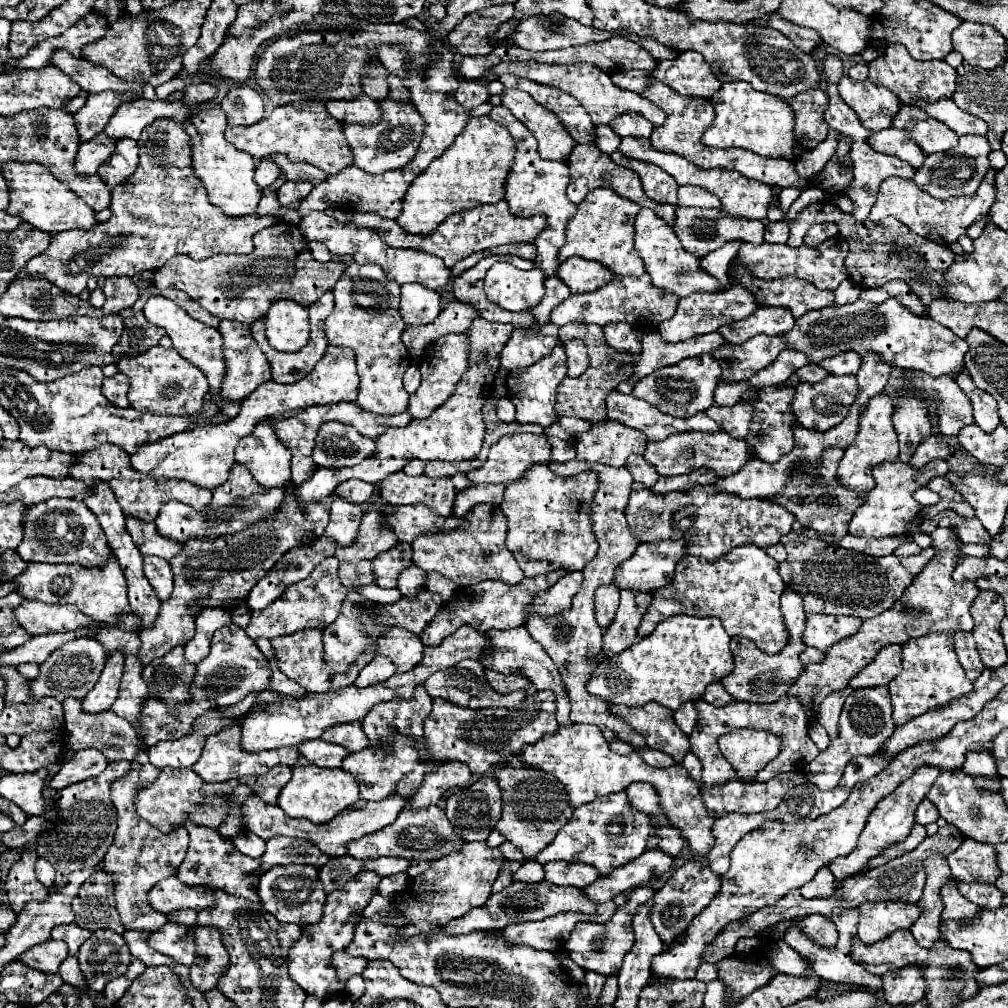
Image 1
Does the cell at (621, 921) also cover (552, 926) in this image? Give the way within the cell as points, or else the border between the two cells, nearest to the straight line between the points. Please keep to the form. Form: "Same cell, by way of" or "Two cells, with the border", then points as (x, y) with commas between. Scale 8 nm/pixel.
Two cells, with the border (564, 951), (565, 943), (567, 943), (567, 939), (569, 938), (571, 931), (573, 931), (578, 922), (590, 921), (606, 923), (614, 915), (616, 908)

